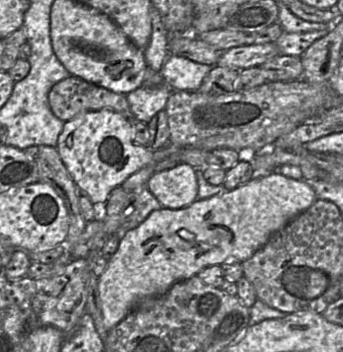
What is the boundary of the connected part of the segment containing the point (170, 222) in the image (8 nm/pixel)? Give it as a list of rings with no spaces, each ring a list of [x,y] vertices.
[[[273,172],[251,179],[233,190],[204,200],[196,200],[182,209],[152,212],[138,227],[126,232],[117,251],[98,278],[98,291],[105,328],[110,331],[140,303],[164,295],[175,283],[196,275],[201,269],[224,262],[243,262],[291,220],[317,200],[313,188],[305,180],[295,180]]]

